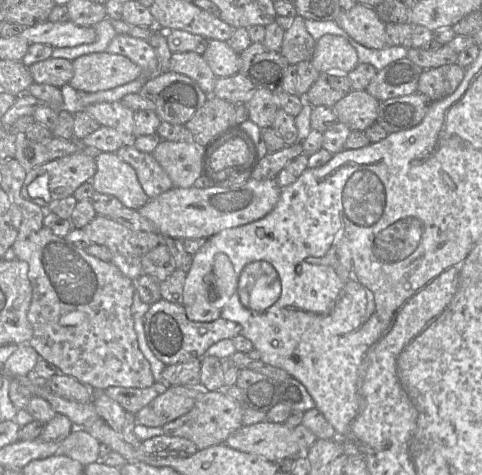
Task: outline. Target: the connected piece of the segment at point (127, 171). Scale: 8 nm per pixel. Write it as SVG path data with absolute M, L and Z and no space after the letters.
M87 152L95 157L97 170L91 180L96 193L112 195L124 207L138 210L149 202L133 167L117 153Z

